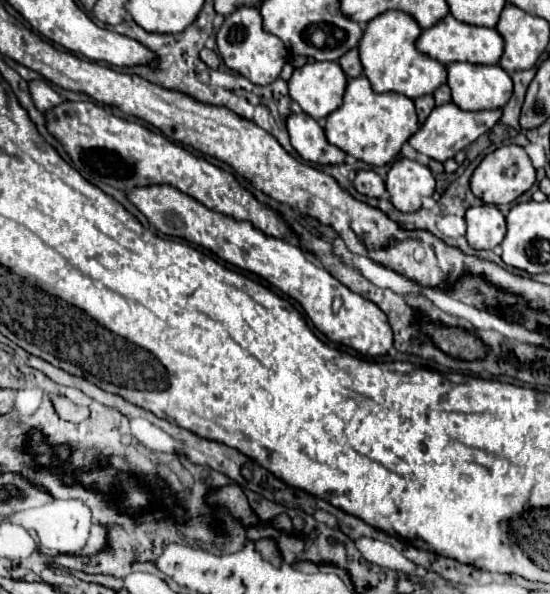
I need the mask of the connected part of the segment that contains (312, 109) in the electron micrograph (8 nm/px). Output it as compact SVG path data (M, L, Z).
M306 63L296 69L288 81L290 97L312 119L328 117L342 105L342 97L348 85L348 77L340 63Z

